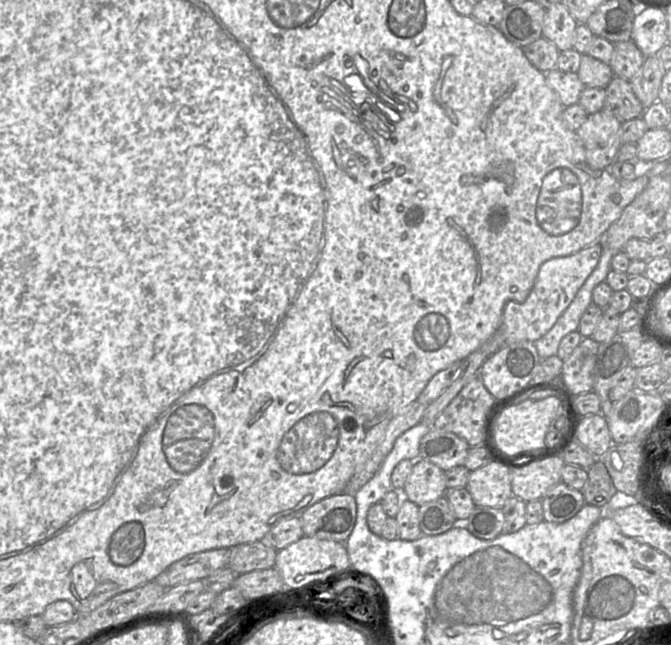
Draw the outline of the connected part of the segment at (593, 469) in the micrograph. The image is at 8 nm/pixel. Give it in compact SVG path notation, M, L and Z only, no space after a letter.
M597 460L587 469L588 479L581 489L586 504L590 504L607 511L607 503L615 495L612 479L604 463Z

